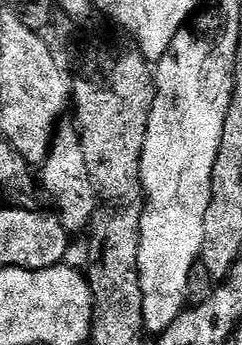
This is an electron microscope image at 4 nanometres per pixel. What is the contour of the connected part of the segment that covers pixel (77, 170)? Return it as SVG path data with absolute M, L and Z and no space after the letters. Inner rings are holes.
M60 121L51 140L51 151L47 153L47 159L42 164L41 173L43 173L43 190L51 197L50 205L54 213L59 215L68 235L75 236L82 230L84 233L91 225L91 217L97 208L97 203L93 184L89 180L89 172L85 168L85 152L81 152L79 128L74 121Z

